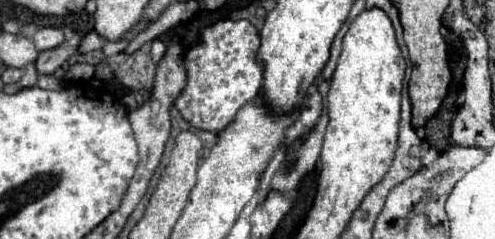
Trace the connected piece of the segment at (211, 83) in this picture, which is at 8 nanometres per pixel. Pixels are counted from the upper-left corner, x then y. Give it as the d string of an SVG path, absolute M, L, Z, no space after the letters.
M221 19L209 25L200 36L197 45L185 55L187 85L175 99L175 107L185 121L203 131L219 133L235 117L235 113L259 95L263 87L263 65L257 59L259 31L247 19L231 21Z

